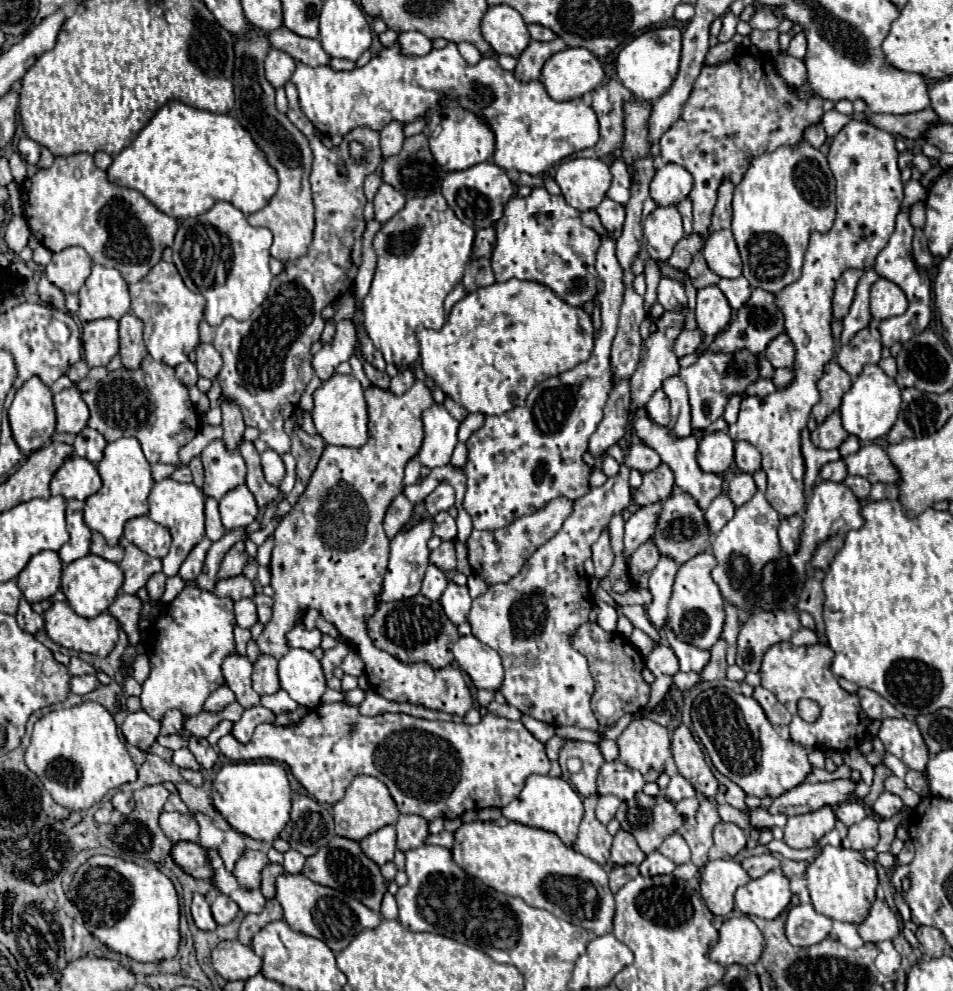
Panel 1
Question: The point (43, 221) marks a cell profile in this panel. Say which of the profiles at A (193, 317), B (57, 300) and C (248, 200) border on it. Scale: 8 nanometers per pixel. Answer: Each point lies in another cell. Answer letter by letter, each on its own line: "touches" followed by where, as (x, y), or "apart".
A: touches (147, 273)
B: apart
C: touches (143, 195)

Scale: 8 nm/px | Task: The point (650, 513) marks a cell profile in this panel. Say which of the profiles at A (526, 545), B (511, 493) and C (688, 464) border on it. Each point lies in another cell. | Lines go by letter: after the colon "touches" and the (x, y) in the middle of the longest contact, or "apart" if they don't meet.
A: apart
B: apart
C: apart

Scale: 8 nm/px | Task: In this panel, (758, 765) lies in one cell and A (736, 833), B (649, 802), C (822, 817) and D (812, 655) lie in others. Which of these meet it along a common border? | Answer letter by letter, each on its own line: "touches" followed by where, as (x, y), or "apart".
A: apart
B: apart
C: apart
D: touches (798, 743)

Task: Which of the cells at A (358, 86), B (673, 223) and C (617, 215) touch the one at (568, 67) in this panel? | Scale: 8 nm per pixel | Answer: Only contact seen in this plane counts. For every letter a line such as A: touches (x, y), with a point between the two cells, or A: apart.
A: touches (552, 97)
B: apart
C: apart

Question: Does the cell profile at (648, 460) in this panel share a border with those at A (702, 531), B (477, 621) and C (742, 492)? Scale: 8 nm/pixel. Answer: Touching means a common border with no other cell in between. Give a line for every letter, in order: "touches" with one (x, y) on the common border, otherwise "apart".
A: apart
B: touches (625, 464)
C: apart

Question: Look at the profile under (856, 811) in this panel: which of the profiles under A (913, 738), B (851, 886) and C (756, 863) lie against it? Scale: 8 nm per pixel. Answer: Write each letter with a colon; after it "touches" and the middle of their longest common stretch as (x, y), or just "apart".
A: apart
B: apart
C: apart

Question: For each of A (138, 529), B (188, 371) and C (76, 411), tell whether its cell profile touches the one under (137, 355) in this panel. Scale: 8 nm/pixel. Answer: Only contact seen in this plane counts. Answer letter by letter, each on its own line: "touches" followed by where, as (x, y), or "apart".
A: apart
B: apart
C: apart

